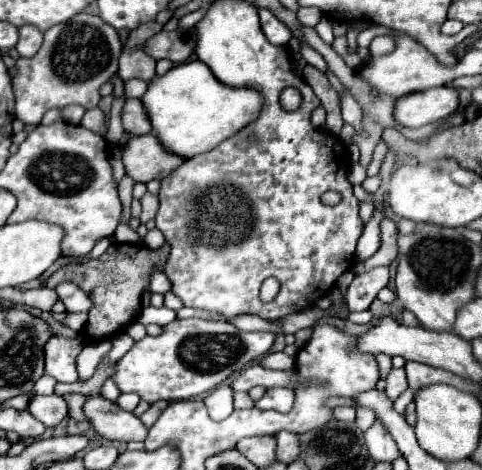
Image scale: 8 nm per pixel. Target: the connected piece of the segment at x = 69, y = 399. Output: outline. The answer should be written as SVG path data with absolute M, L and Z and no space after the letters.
M68 393L64 395L66 403L68 403L68 415L76 421L84 421L84 413L82 413L82 405L86 401L86 395L80 395L80 393Z

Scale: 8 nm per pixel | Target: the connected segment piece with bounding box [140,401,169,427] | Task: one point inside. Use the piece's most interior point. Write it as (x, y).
(155, 411)

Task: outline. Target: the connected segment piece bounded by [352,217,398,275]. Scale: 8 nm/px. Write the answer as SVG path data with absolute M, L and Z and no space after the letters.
M386 217L382 219L380 227L382 227L382 245L380 245L380 249L370 259L354 263L352 273L358 275L358 273L370 271L370 269L374 269L378 265L386 265L388 267L396 259L396 255L398 255L398 227L396 227L394 221L390 221Z

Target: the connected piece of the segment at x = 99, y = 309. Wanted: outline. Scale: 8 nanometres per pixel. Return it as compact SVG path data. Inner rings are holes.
M112 243L110 249L98 257L90 259L82 265L66 265L52 273L48 279L68 279L76 283L82 291L86 291L92 299L92 309L88 313L88 323L84 327L84 335L90 341L108 339L120 331L124 331L130 323L134 323L142 311L142 291L150 283L150 271L166 261L170 245L166 243L160 251L152 251L144 245L120 245Z

